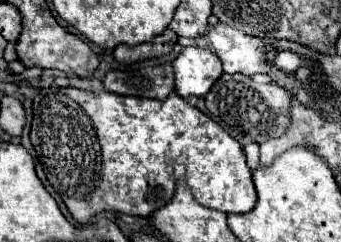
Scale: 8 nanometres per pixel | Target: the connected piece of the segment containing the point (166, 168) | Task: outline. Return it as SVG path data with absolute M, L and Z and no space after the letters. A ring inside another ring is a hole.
M74 87L40 93L34 99L30 141L50 185L62 195L64 205L78 223L88 223L90 217L102 211L118 211L150 219L154 211L170 203L178 181L188 183L200 205L222 213L248 213L256 205L252 173L246 167L240 143L232 139L216 121L186 103L176 93L172 93L166 101L124 97L108 91L88 93Z

